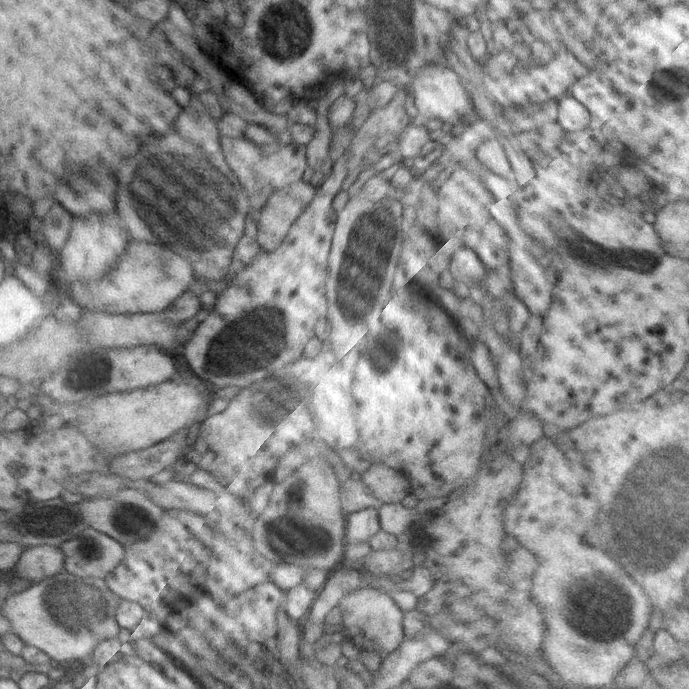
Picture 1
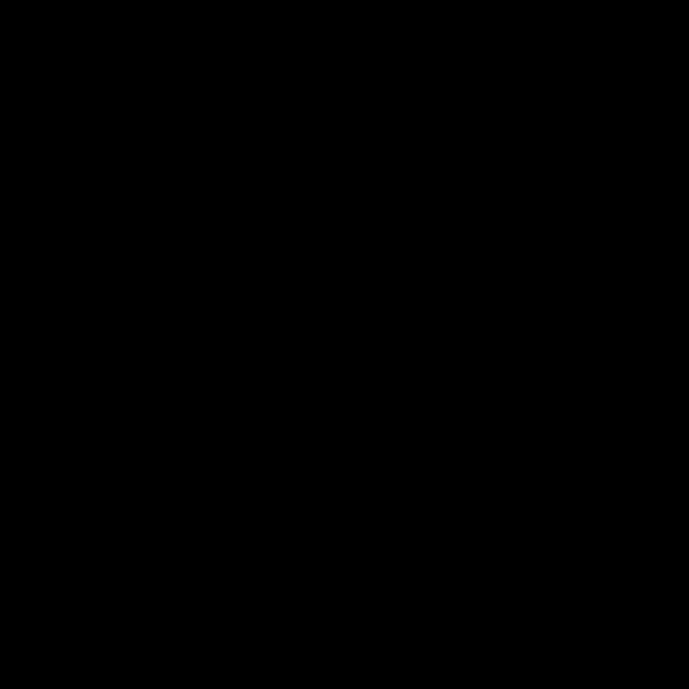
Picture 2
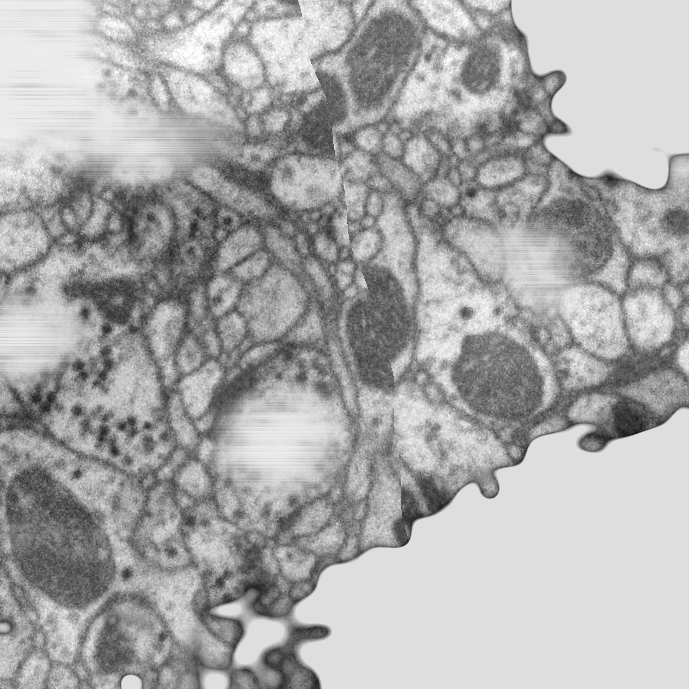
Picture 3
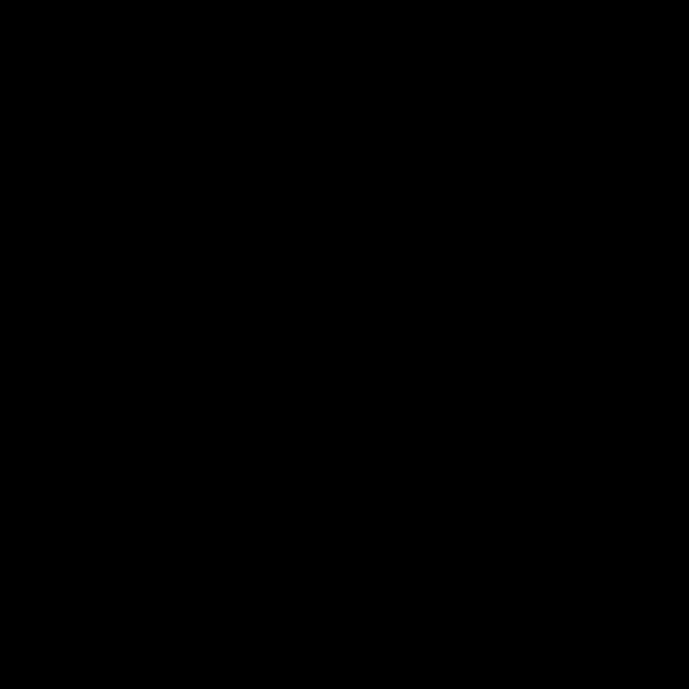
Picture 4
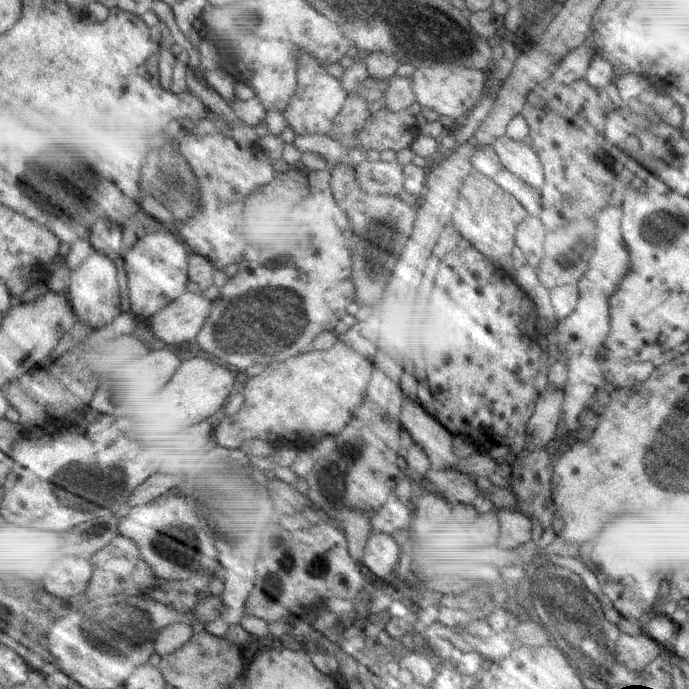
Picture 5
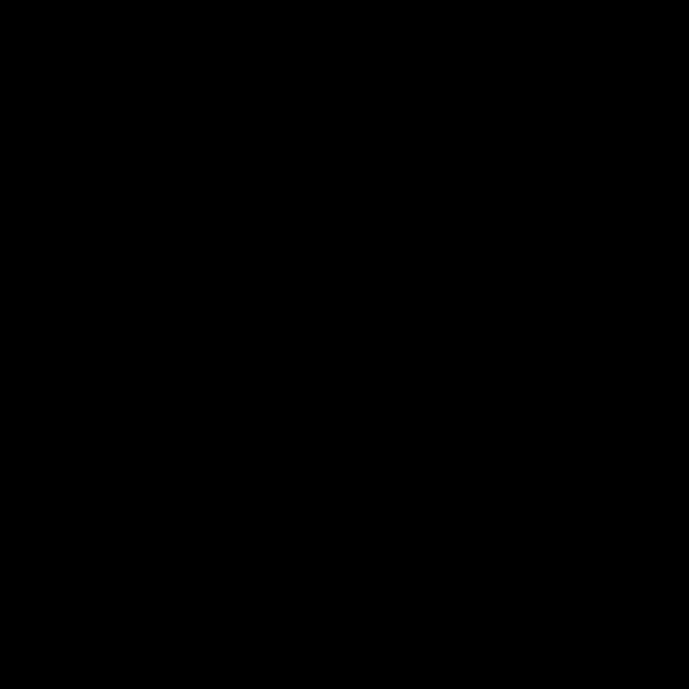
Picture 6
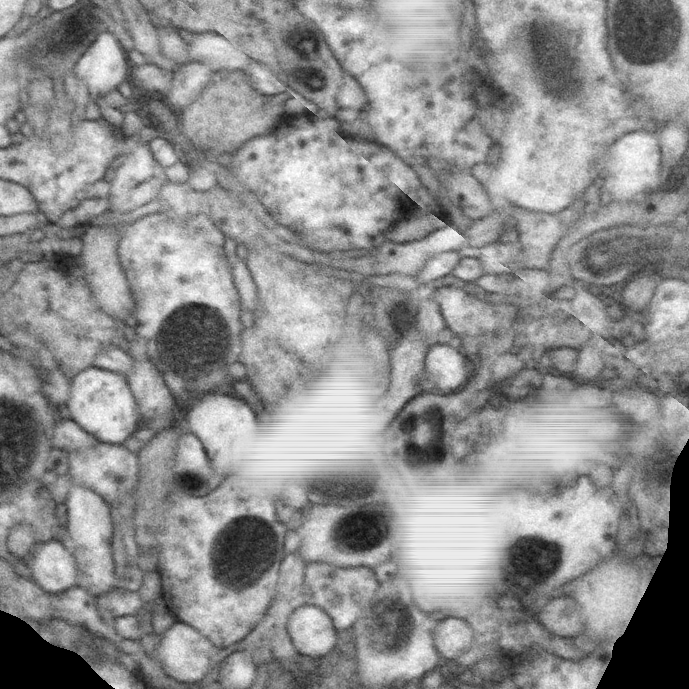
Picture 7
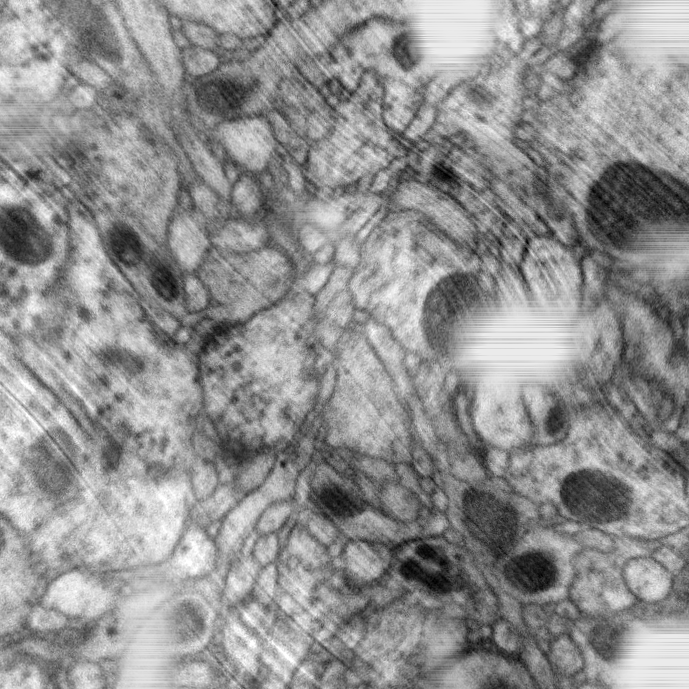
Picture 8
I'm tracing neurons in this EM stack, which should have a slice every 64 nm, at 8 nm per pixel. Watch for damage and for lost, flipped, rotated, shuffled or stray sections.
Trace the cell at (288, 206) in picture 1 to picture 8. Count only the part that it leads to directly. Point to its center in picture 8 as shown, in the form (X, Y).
(442, 208)

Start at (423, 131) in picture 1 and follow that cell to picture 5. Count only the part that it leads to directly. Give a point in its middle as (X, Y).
(388, 131)

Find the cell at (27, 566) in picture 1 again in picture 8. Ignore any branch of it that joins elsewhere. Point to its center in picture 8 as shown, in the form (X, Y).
(648, 579)

